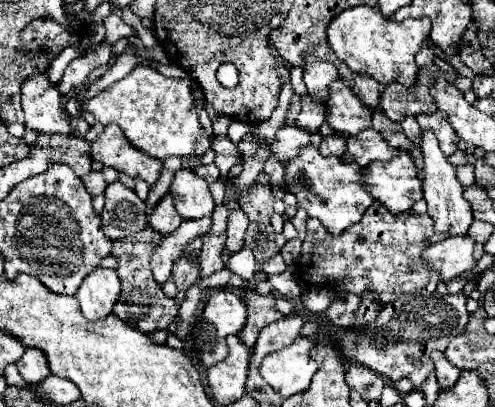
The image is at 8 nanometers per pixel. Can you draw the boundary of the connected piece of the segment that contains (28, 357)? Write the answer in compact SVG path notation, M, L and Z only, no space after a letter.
M26 349L24 355L16 361L16 367L28 385L38 385L50 373L46 355L38 349Z

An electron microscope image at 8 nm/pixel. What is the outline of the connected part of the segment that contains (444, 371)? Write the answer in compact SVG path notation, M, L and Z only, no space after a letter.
M434 351L432 353L432 361L434 361L434 367L436 367L436 377L438 377L440 387L442 389L454 387L454 383L460 377L460 369L456 365L452 365L442 351Z

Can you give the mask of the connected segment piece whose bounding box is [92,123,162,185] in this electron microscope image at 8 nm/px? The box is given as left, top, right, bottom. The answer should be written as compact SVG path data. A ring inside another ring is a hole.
M116 123L106 125L98 139L92 141L92 159L120 173L126 173L132 179L144 179L148 185L158 181L162 169L162 161L152 159L132 147Z

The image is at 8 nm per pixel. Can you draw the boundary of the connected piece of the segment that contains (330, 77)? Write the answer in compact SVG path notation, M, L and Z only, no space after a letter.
M306 55L304 65L304 85L308 93L314 99L326 99L328 97L328 85L338 79L338 71L332 63L314 59L314 55Z

